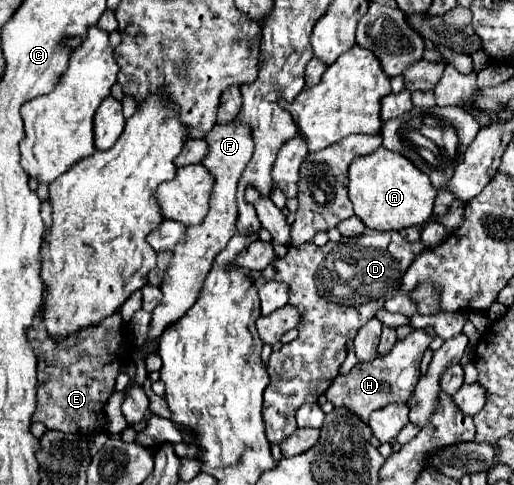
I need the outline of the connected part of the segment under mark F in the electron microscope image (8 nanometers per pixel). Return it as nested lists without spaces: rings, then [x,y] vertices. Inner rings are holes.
[[[228,122],[228,124],[216,124],[214,130],[206,134],[206,144],[208,144],[208,154],[202,160],[202,166],[210,172],[214,178],[214,186],[210,190],[210,200],[208,200],[208,214],[198,226],[188,226],[182,242],[178,242],[172,250],[172,260],[170,266],[162,278],[160,290],[162,290],[162,300],[152,312],[150,320],[150,330],[146,338],[146,348],[150,352],[156,352],[154,342],[162,336],[162,332],[178,322],[192,306],[194,300],[198,298],[198,292],[206,280],[206,274],[210,272],[210,266],[214,262],[214,256],[218,250],[224,250],[228,240],[234,236],[236,230],[236,184],[240,180],[242,170],[252,158],[252,138],[250,138],[250,128],[248,124],[242,122]]]

